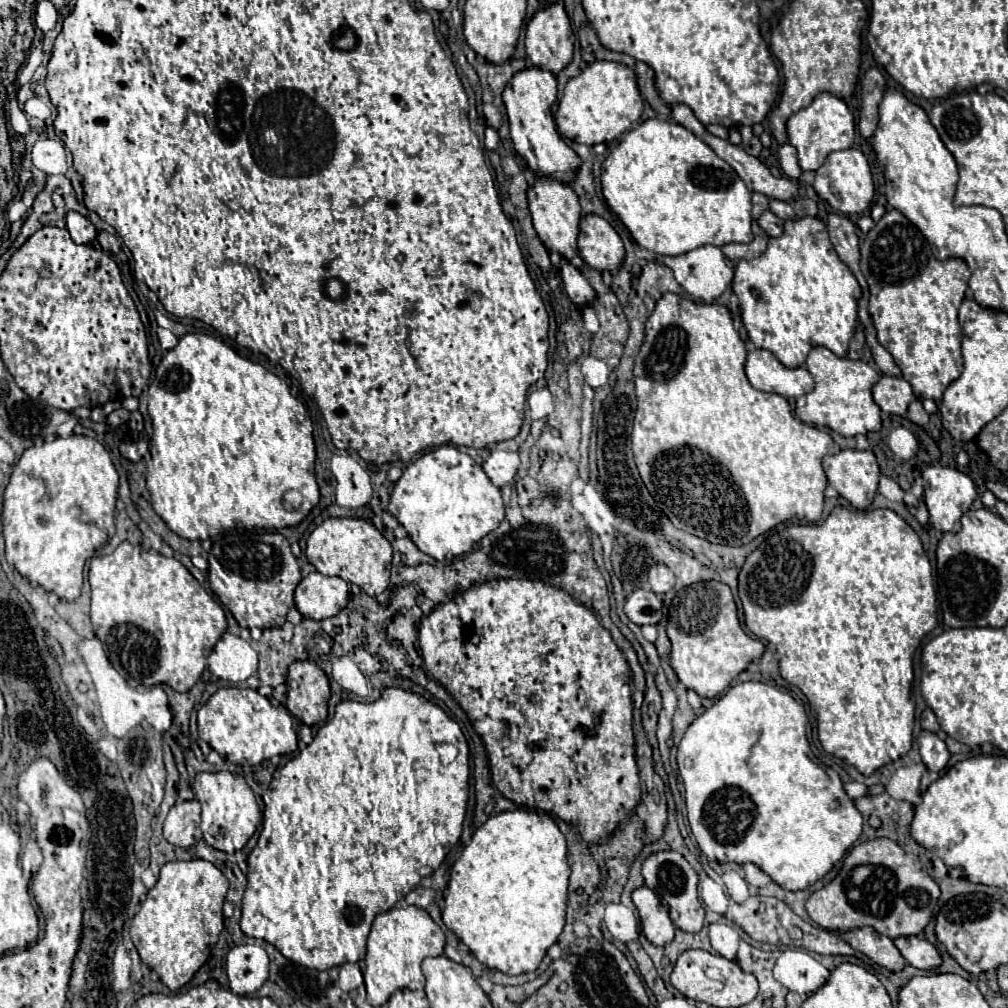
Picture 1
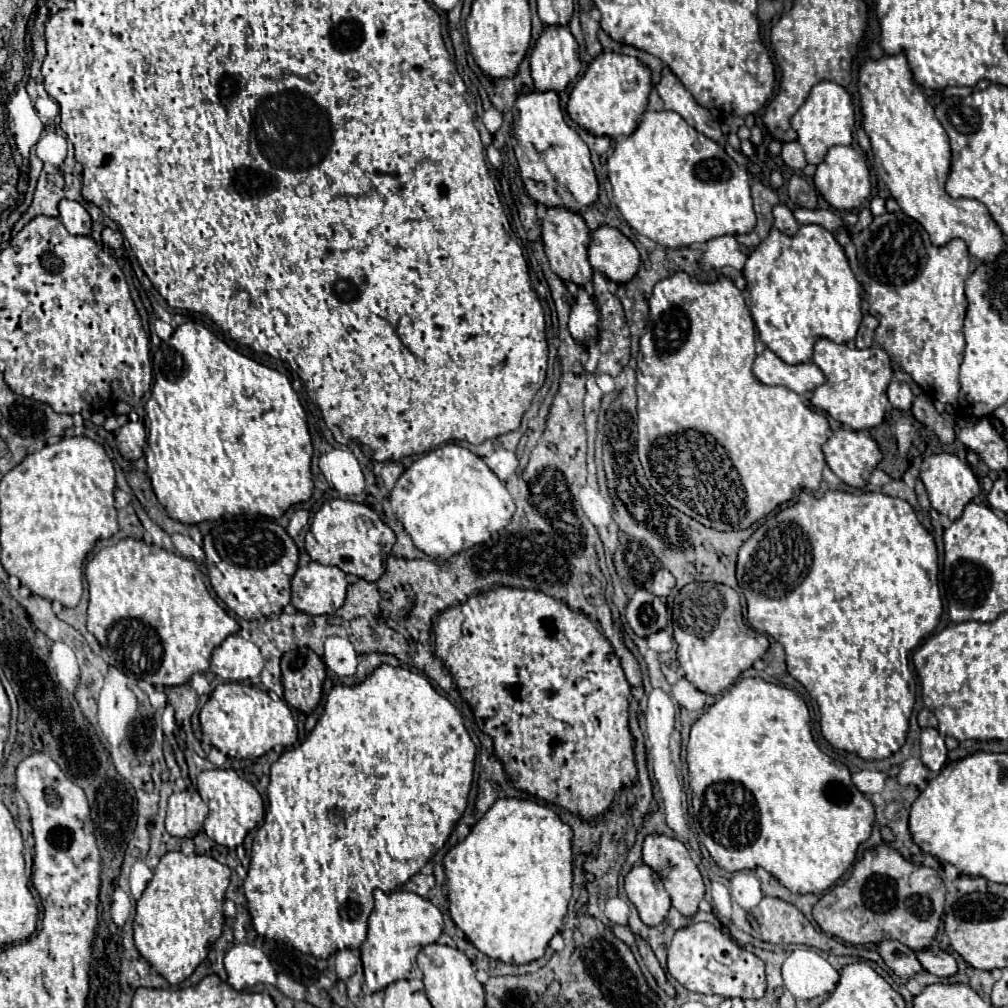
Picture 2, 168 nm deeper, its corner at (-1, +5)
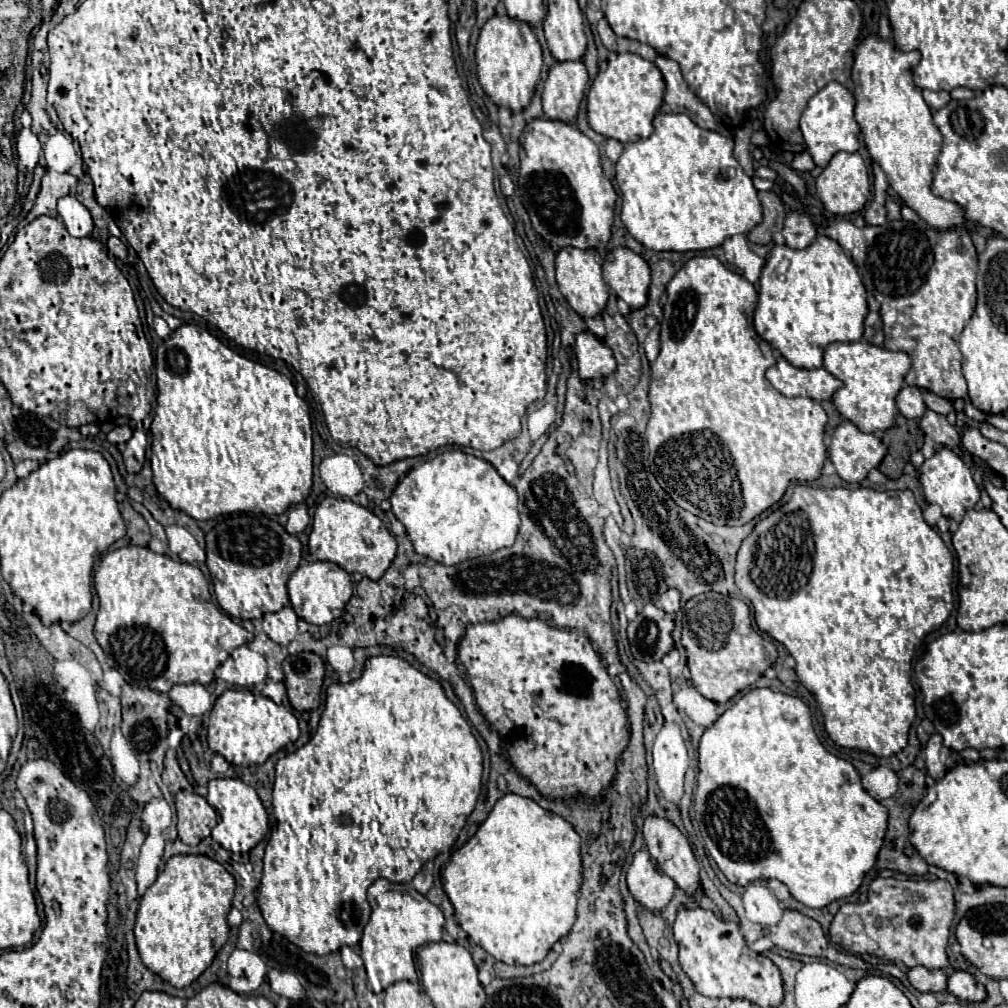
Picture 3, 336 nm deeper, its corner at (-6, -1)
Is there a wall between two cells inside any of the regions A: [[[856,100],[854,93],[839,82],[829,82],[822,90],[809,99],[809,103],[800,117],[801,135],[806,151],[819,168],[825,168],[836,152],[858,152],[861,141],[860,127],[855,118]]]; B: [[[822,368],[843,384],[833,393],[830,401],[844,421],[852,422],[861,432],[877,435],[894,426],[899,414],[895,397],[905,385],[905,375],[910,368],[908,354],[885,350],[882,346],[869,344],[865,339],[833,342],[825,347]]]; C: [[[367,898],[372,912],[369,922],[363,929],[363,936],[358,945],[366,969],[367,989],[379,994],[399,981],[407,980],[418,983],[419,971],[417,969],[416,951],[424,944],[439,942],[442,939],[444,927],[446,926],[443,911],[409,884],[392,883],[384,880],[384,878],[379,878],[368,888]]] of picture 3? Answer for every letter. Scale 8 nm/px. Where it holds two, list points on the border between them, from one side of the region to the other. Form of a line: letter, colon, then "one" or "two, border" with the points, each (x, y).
A: one
B: one
C: one

